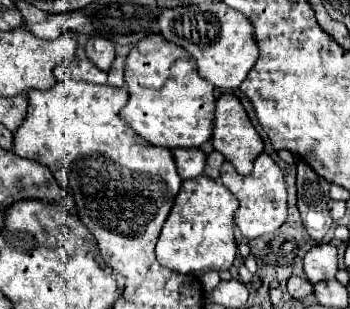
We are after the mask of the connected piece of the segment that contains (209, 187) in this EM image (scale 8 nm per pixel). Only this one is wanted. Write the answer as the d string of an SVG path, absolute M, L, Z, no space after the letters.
M204 174L192 180L184 180L156 244L158 262L182 274L230 270L238 254L232 220L236 208L238 200L234 198L234 194L230 194L230 190L226 190L226 186L218 184L216 180Z

